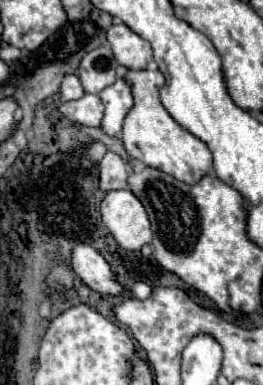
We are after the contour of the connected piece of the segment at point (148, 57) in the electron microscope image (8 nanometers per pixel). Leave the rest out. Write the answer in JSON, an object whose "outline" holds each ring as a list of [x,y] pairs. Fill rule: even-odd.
{"outline":[[[114,24],[108,30],[108,42],[114,58],[128,70],[146,70],[152,62],[152,46],[140,34],[132,32],[126,24]]]}

